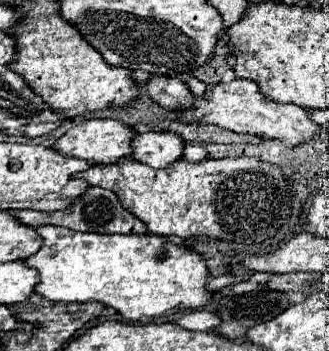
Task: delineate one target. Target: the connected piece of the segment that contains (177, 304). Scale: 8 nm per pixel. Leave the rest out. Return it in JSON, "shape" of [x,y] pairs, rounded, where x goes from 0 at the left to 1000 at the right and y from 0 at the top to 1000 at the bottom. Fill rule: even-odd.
{"shape":[[[128,641],[128,647],[109,647],[109,658],[134,692],[116,721],[91,726],[67,749],[116,772],[122,801],[103,829],[152,858],[170,858],[170,863],[304,858],[322,875],[347,875],[389,915],[438,915],[511,886],[535,892],[541,880],[614,875],[644,846],[644,835],[620,823],[626,789],[632,789],[632,761],[620,738],[596,715],[571,715],[559,698],[529,692],[529,681],[462,670],[462,664],[438,664],[438,670],[243,664],[195,647],[164,647],[164,641]]]}

